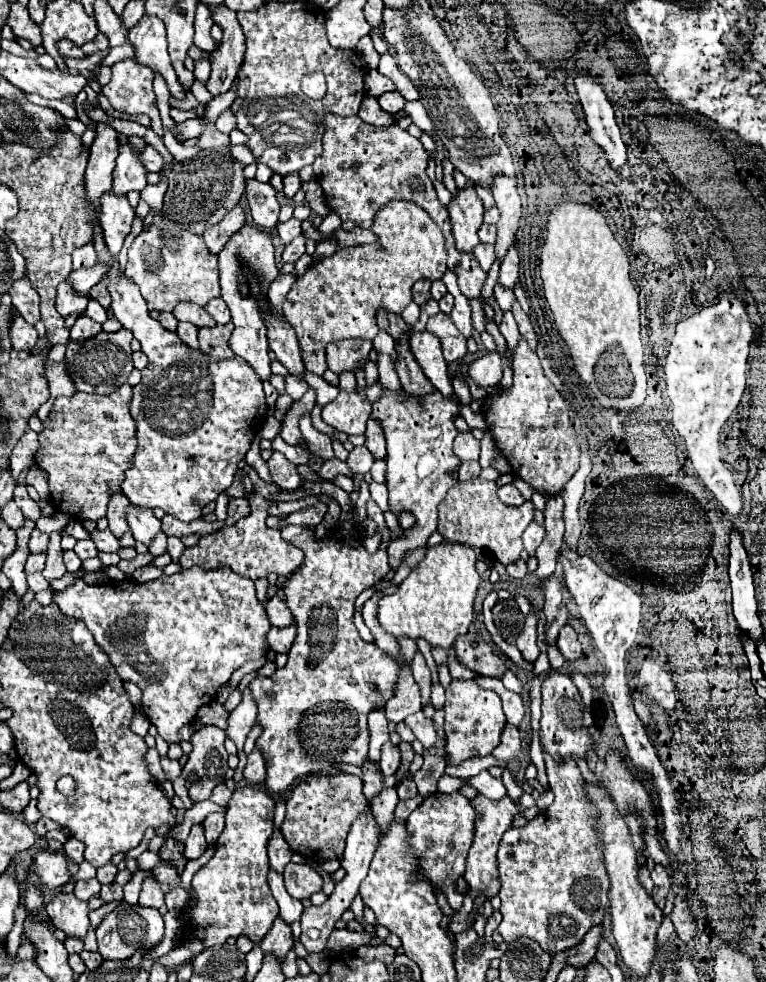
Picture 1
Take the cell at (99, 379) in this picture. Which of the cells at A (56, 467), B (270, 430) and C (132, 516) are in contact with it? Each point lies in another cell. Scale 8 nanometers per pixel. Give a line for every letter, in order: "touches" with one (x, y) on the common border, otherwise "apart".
A: touches (101, 393)
B: apart
C: apart

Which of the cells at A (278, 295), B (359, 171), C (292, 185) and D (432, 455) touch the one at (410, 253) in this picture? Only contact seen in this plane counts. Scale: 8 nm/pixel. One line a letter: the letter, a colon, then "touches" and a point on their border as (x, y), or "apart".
A: touches (285, 296)
B: touches (425, 212)
C: apart
D: apart

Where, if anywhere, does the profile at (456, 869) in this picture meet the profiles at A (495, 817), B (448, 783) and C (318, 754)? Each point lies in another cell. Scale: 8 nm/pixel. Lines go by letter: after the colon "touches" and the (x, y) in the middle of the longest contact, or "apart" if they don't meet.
A: touches (473, 836)
B: touches (448, 792)
C: apart

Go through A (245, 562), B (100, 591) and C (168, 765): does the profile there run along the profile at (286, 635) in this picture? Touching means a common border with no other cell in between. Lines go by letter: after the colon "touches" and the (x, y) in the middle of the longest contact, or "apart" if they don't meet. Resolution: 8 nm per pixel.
A: apart
B: touches (267, 633)
C: apart

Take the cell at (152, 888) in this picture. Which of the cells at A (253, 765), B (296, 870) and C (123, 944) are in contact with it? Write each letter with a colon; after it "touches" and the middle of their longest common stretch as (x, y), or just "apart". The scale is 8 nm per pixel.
A: apart
B: apart
C: touches (147, 907)

